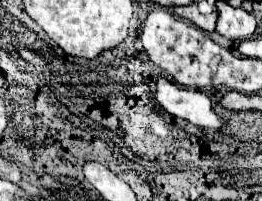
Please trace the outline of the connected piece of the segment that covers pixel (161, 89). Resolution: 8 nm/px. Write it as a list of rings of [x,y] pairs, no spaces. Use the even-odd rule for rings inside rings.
[[[158,78],[156,84],[156,100],[168,114],[184,118],[198,128],[218,130],[222,126],[220,118],[212,112],[212,104],[204,92],[178,88],[166,78]]]

